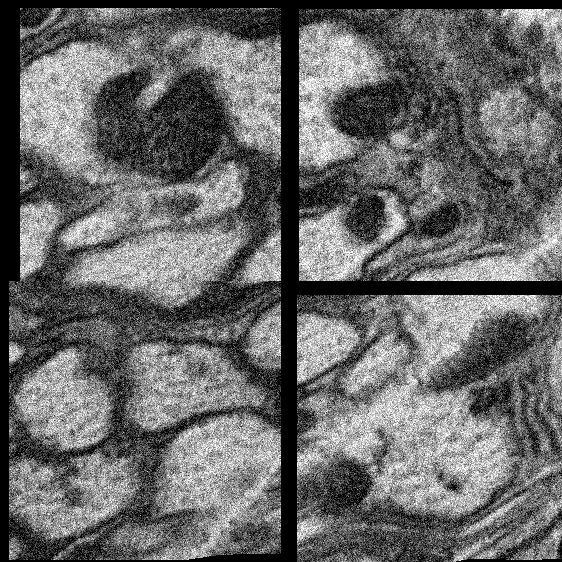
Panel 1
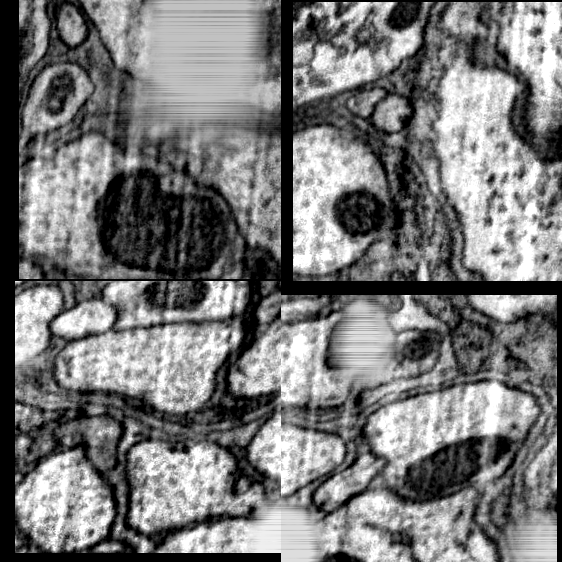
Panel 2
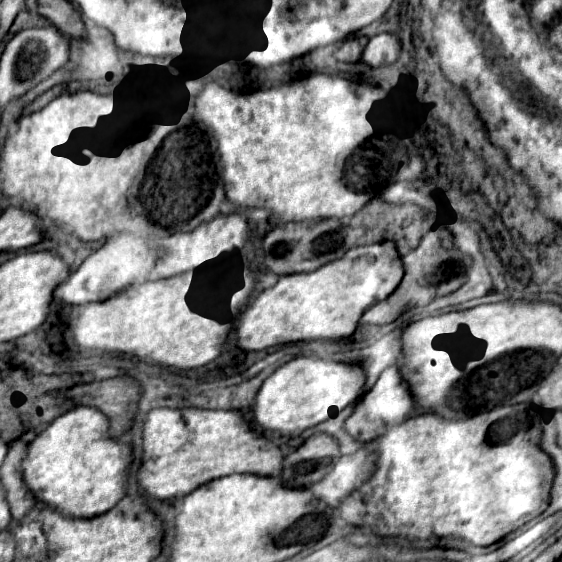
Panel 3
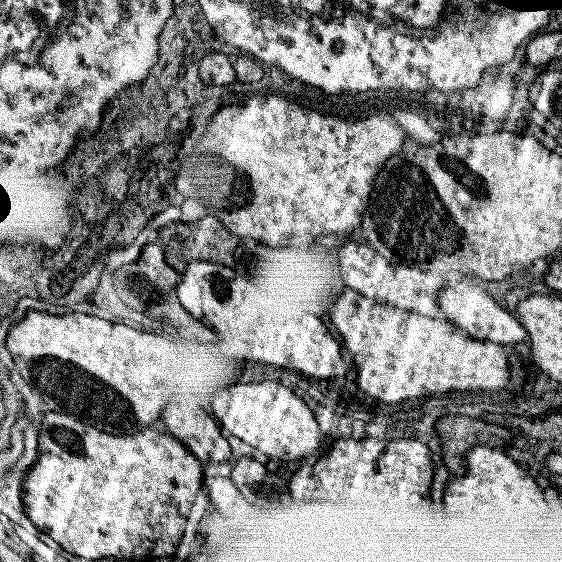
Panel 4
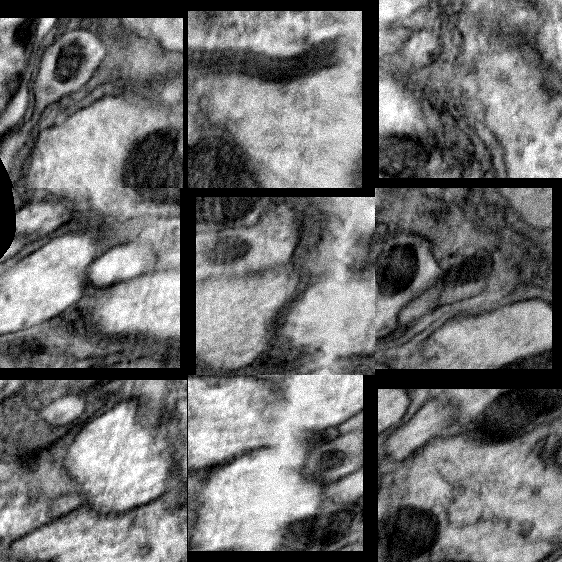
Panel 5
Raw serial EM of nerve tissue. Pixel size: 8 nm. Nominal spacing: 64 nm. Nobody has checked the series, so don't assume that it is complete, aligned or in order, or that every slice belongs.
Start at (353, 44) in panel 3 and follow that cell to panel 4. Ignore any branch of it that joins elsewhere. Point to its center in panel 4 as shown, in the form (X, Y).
(246, 71)

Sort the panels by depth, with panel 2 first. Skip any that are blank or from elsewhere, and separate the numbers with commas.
2, 5, 1, 4, 3

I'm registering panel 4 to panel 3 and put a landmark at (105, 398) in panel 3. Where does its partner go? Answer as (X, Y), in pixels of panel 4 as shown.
(464, 435)

